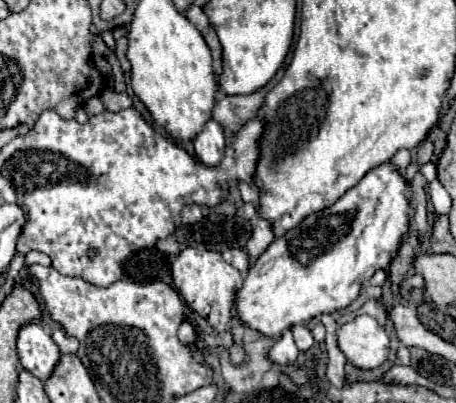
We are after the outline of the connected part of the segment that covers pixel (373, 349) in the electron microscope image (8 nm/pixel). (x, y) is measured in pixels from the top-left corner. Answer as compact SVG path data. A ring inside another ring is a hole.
M358 315L340 325L338 345L346 359L360 369L382 365L390 353L390 337L386 329L370 315Z

